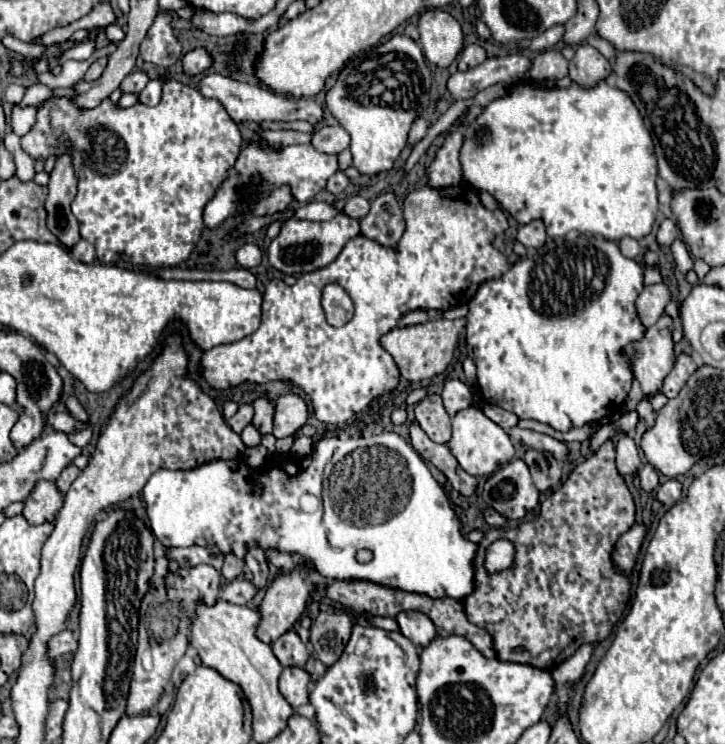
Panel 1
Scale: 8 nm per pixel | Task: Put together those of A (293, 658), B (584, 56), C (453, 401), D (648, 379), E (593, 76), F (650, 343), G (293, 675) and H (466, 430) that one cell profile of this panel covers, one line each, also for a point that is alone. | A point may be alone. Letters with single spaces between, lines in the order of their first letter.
A
B E
C
D F
G
H

